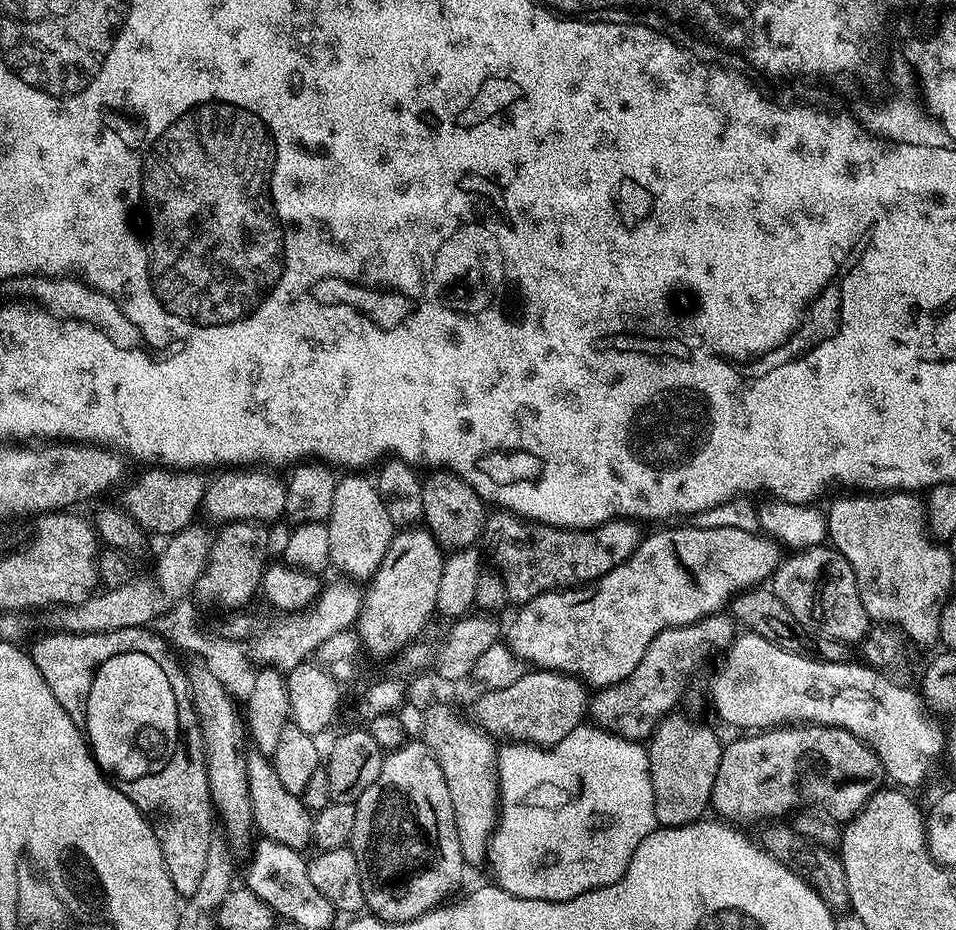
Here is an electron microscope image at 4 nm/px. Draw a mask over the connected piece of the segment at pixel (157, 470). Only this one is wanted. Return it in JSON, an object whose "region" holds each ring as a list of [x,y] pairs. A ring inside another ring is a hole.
{"region":[[[152,466],[128,488],[126,511],[140,523],[145,533],[156,536],[175,537],[177,532],[187,528],[197,519],[196,511],[201,511],[204,492],[208,489],[208,480],[200,477],[196,470],[177,470],[163,466]]]}

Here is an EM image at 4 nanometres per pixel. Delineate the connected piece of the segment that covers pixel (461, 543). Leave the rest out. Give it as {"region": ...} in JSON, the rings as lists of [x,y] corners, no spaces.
{"region":[[[432,470],[422,480],[422,524],[431,532],[441,549],[471,548],[484,532],[485,501],[458,474]]]}

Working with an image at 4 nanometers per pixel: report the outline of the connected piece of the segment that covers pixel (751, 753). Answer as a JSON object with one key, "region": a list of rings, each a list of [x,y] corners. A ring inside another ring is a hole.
{"region":[[[797,723],[737,736],[740,736],[737,740],[724,744],[722,762],[718,762],[718,778],[714,780],[712,791],[711,807],[714,812],[716,808],[715,815],[729,822],[784,818],[801,806],[824,806],[820,804],[828,804],[826,812],[833,820],[847,822],[864,809],[864,803],[875,792],[881,791],[886,780],[882,762],[878,762],[874,750],[841,728]]]}

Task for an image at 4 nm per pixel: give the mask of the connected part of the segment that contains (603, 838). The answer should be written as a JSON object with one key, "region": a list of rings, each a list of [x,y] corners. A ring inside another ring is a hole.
{"region":[[[585,722],[579,728],[570,730],[570,734],[562,738],[562,742],[551,746],[523,742],[505,743],[496,754],[496,773],[500,779],[498,823],[486,851],[486,864],[492,867],[492,876],[496,879],[493,881],[499,888],[518,898],[562,902],[578,898],[595,888],[618,882],[626,874],[626,866],[630,866],[630,858],[634,858],[634,850],[638,850],[638,842],[642,842],[642,838],[655,832],[658,827],[654,814],[654,786],[650,782],[647,747],[635,740],[615,736],[613,732],[608,732],[605,728],[597,728],[591,723]]]}

